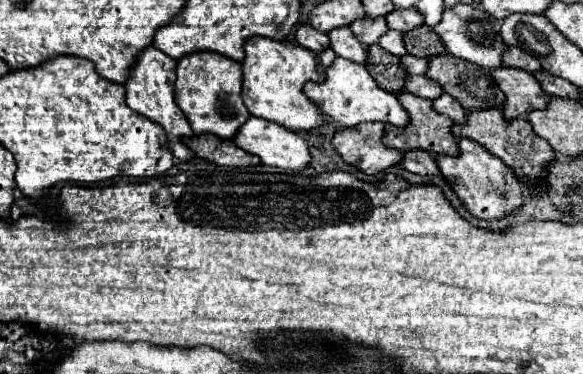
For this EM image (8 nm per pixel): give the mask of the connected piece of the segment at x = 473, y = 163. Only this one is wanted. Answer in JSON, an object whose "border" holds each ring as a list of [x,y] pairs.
{"border":[[[460,138],[458,148],[458,156],[436,156],[436,164],[440,166],[442,176],[452,182],[455,193],[469,212],[478,218],[502,218],[522,204],[522,184],[510,166],[504,166],[500,158],[492,156],[484,146],[470,138]]]}

